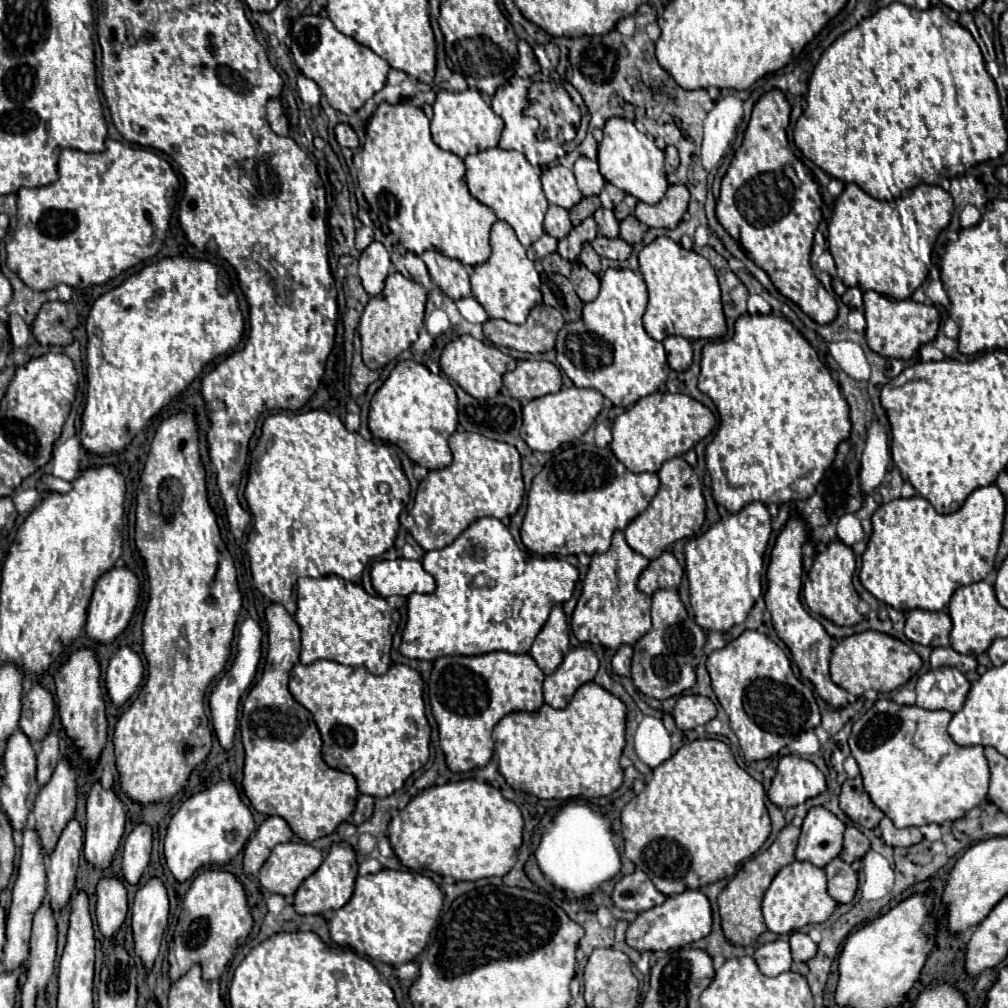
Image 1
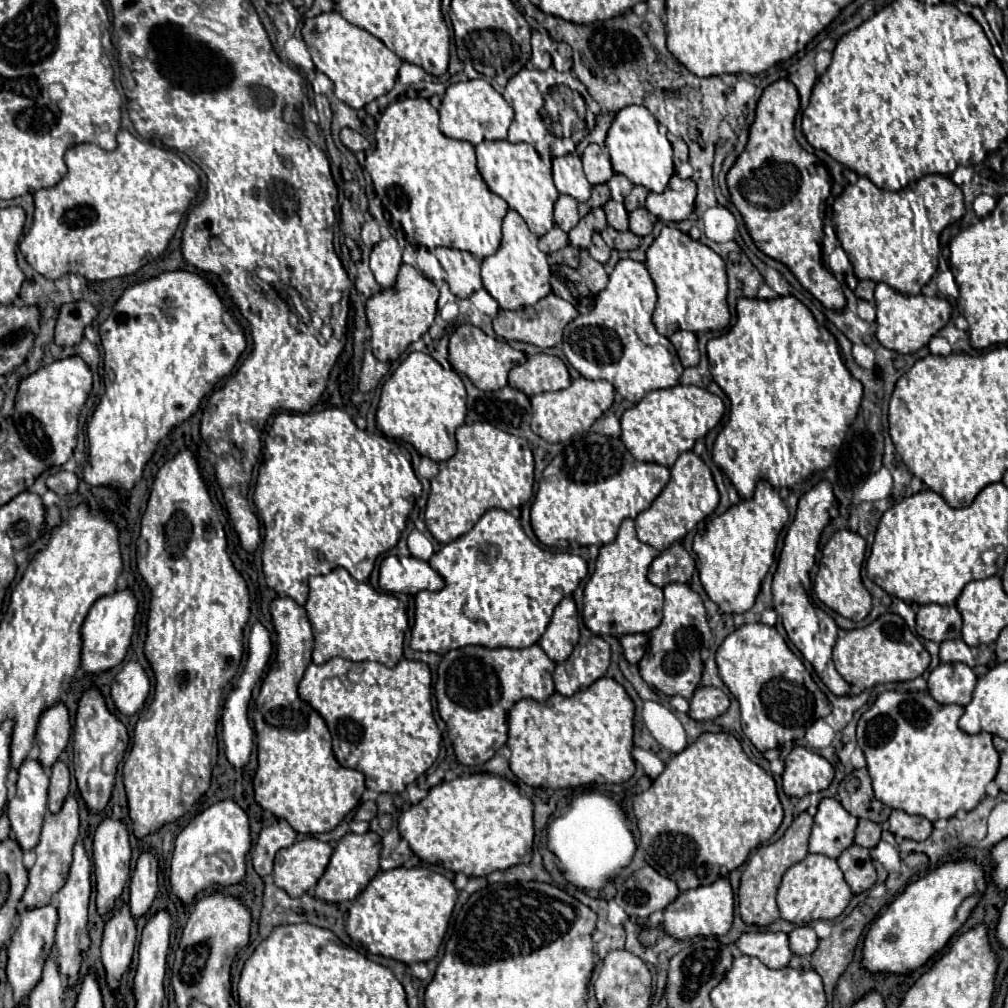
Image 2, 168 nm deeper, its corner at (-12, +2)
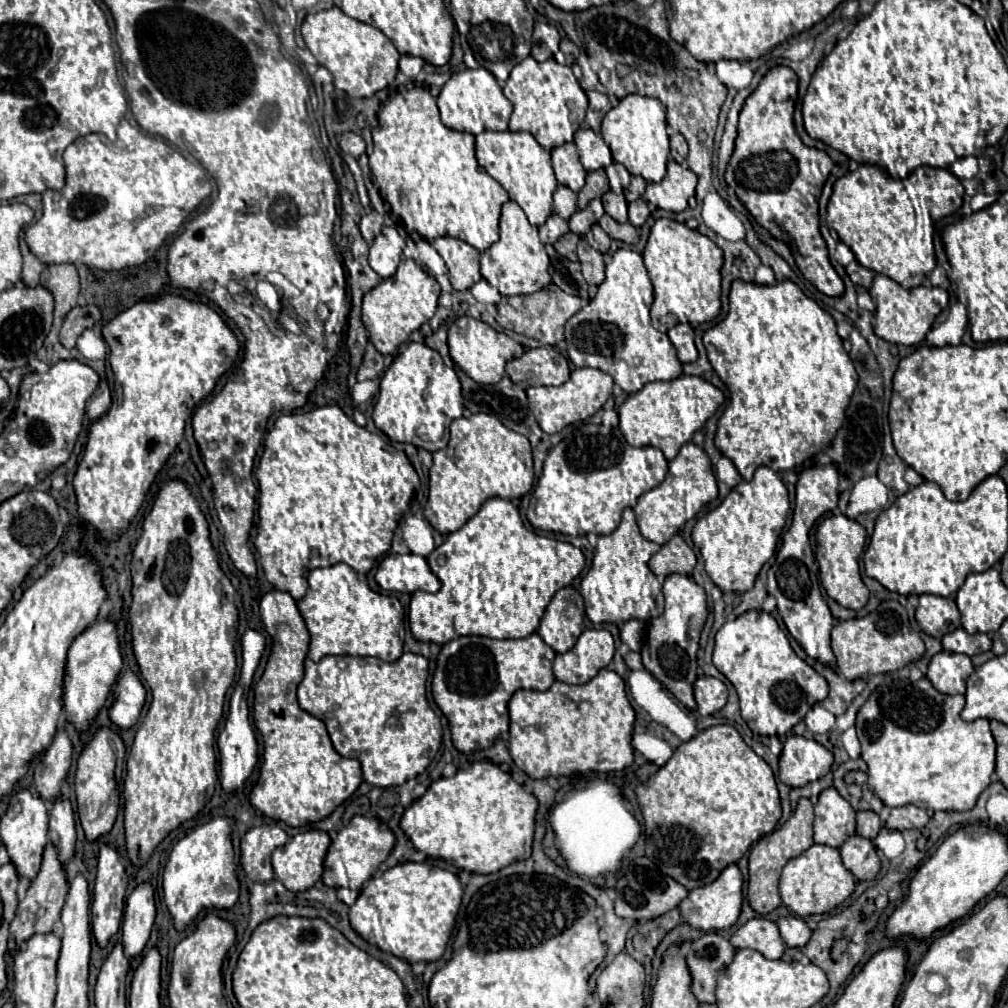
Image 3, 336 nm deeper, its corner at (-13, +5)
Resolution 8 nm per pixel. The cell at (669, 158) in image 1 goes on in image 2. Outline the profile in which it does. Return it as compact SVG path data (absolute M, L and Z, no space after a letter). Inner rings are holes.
M676 139L674 143L672 143L673 147L673 163L675 168L680 165L680 163L684 163L684 161L688 161L688 145L682 141L682 139Z

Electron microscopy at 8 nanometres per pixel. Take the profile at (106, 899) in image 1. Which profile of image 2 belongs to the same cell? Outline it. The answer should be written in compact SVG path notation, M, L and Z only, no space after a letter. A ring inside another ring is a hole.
M124 903L114 917L106 923L102 939L102 963L106 969L106 985L110 993L116 993L120 987L122 975L128 971L136 939L136 923L130 915L128 905Z

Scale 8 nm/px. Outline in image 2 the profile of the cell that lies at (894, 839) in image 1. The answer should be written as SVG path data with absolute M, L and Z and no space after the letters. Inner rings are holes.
M900 809L892 811L888 823L890 823L890 833L894 833L896 837L904 837L904 839L924 841L932 833L932 823L926 817L908 815Z

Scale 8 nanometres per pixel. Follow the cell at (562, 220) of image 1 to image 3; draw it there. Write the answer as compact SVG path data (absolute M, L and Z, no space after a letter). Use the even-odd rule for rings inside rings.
M559 186L553 194L553 212L569 220L577 212L577 194L567 190L567 186Z

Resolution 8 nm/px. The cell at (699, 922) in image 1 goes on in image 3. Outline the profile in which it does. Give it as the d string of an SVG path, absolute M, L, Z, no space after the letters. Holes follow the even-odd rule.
M731 864L731 866L727 866L727 870L721 872L721 876L715 882L701 886L701 888L693 888L687 894L687 898L679 904L679 912L691 928L697 928L703 932L729 930L737 922L739 912L741 912L741 900L743 900L741 886L743 886L743 876L737 868L737 864Z

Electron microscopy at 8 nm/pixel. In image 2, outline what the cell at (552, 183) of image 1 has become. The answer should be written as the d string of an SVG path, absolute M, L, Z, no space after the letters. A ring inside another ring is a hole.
M568 153L564 157L552 159L552 169L554 169L554 185L556 185L558 193L570 195L576 201L588 201L590 199L592 185L584 177L582 161L578 155Z

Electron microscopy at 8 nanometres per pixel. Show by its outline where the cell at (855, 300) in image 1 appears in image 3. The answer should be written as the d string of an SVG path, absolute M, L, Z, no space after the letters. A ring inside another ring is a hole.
M851 262L845 270L847 270L847 274L849 274L849 278L851 278L853 284L859 284L859 286L863 286L867 290L871 288L873 278L875 278L875 272L873 270L867 270L867 268L859 266L859 262Z

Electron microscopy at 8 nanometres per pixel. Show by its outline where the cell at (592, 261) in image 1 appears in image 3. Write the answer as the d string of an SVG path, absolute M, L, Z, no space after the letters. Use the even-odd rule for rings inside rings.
M595 224L595 226L591 228L591 232L589 232L585 238L587 238L587 242L591 244L591 248L595 248L595 250L599 250L599 252L603 252L603 254L609 250L611 238L601 230L599 224Z

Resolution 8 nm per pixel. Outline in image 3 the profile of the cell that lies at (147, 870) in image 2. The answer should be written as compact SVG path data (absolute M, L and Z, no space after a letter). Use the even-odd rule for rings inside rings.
M143 882L129 894L125 906L123 946L127 950L127 958L141 954L149 940L153 922L155 922L153 886L149 882Z

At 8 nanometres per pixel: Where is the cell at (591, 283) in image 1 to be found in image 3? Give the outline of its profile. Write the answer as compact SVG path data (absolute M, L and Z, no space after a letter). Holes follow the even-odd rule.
M585 238L579 240L579 248L577 248L577 256L581 262L581 272L587 280L587 284L591 286L599 286L605 280L605 262L603 262L603 254L599 254L597 250L593 250Z

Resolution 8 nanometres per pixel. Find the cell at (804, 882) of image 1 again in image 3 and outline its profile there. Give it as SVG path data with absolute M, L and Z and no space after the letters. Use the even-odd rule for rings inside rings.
M813 844L801 856L787 862L779 880L779 894L783 904L793 910L797 916L811 916L811 914L825 914L837 908L843 900L847 900L855 890L855 880L849 870L843 868L841 856L837 848Z

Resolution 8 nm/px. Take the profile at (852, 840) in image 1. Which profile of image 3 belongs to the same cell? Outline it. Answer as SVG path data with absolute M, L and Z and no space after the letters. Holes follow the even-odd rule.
M857 812L857 834L873 840L881 830L881 820L875 812Z

